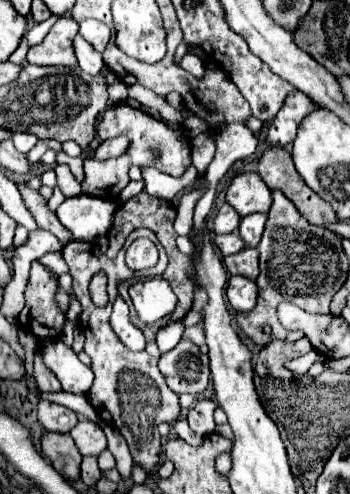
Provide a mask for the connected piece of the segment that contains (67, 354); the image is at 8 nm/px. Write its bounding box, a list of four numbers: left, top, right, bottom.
[43,338,93,396]

